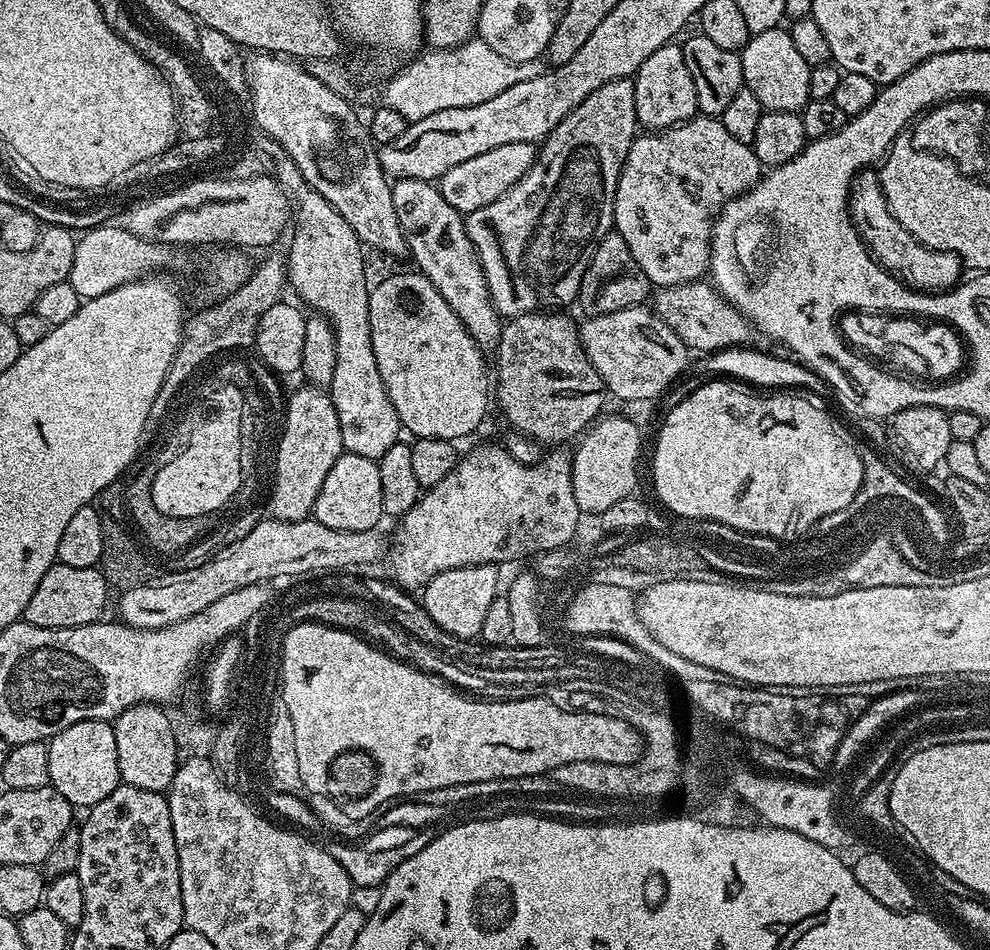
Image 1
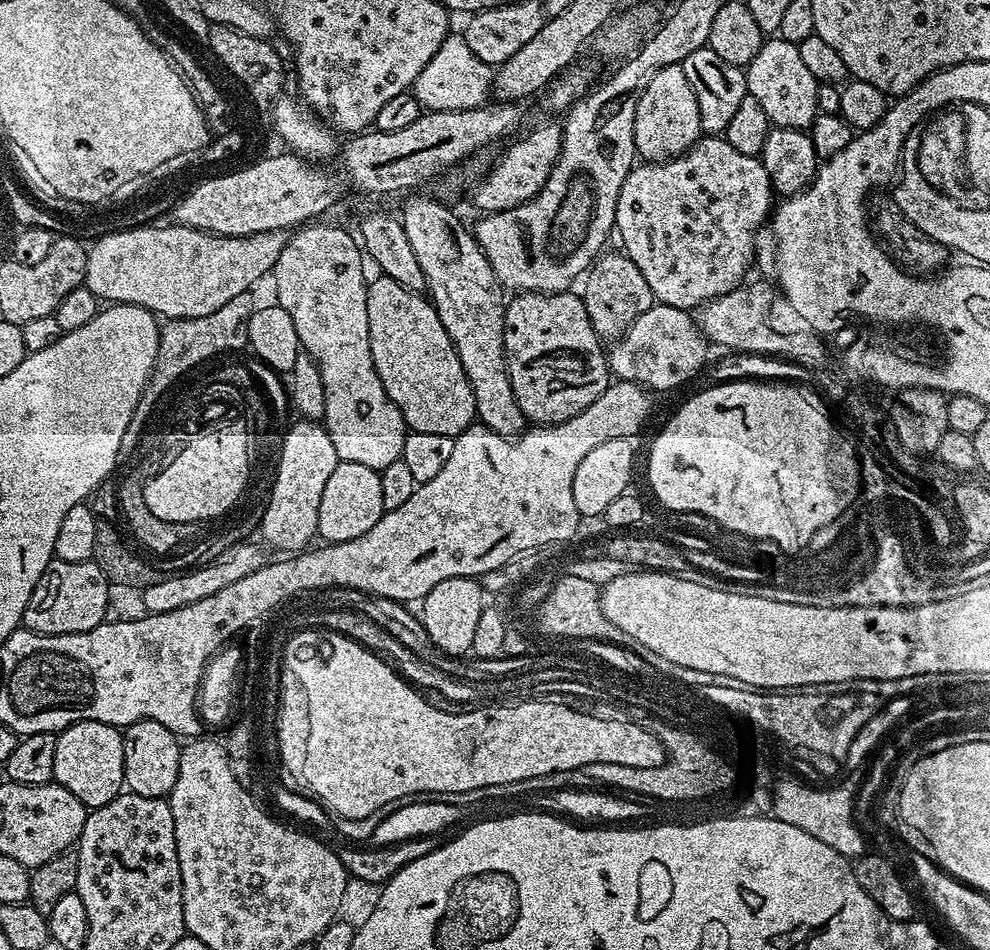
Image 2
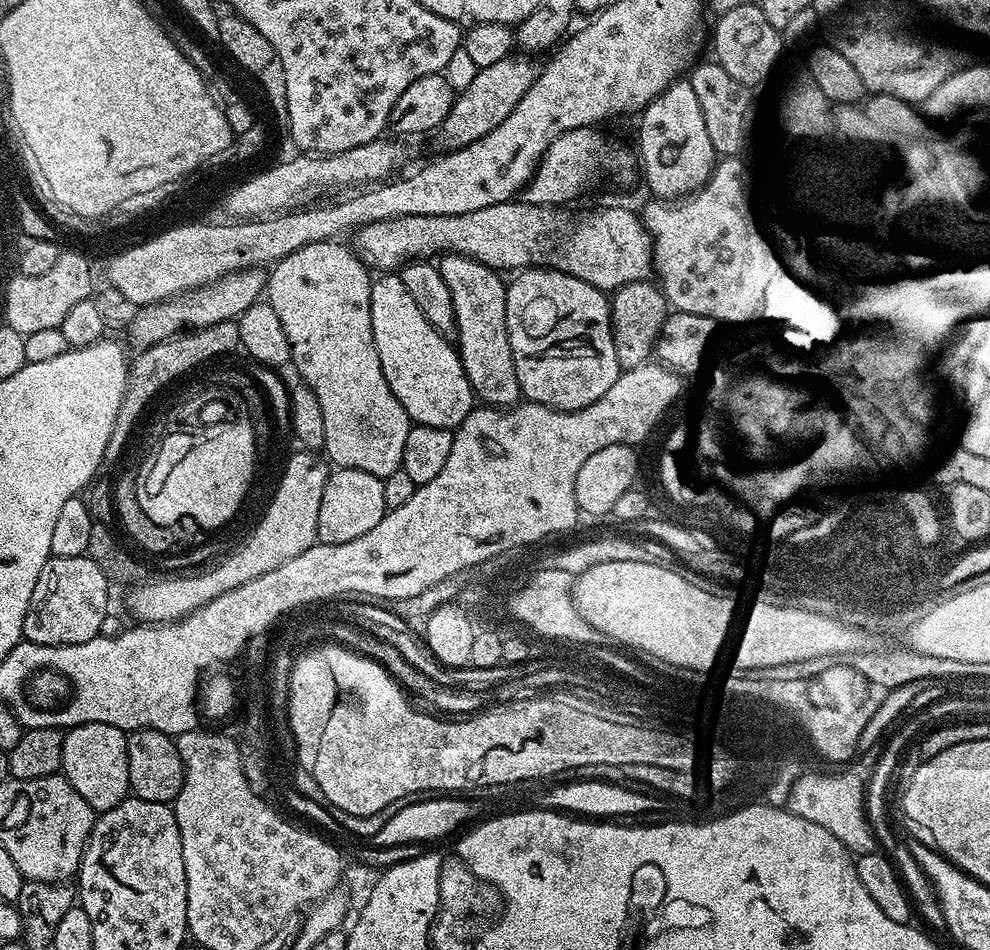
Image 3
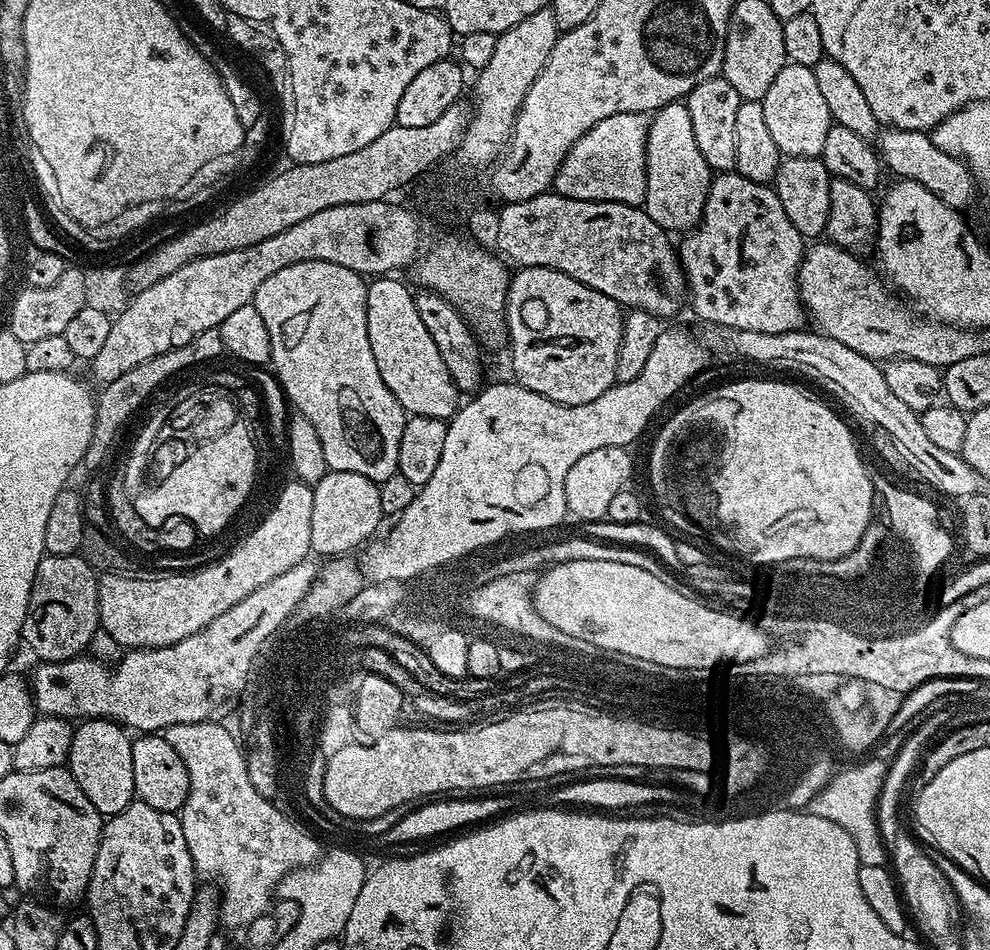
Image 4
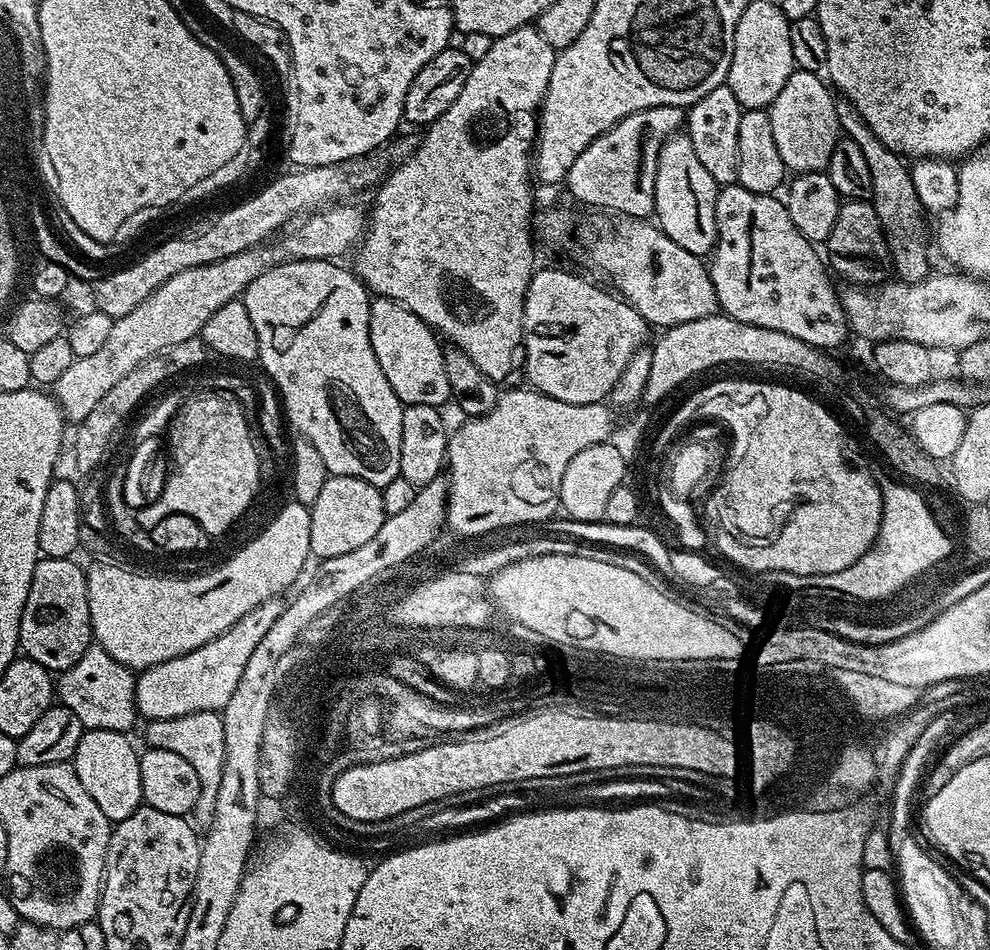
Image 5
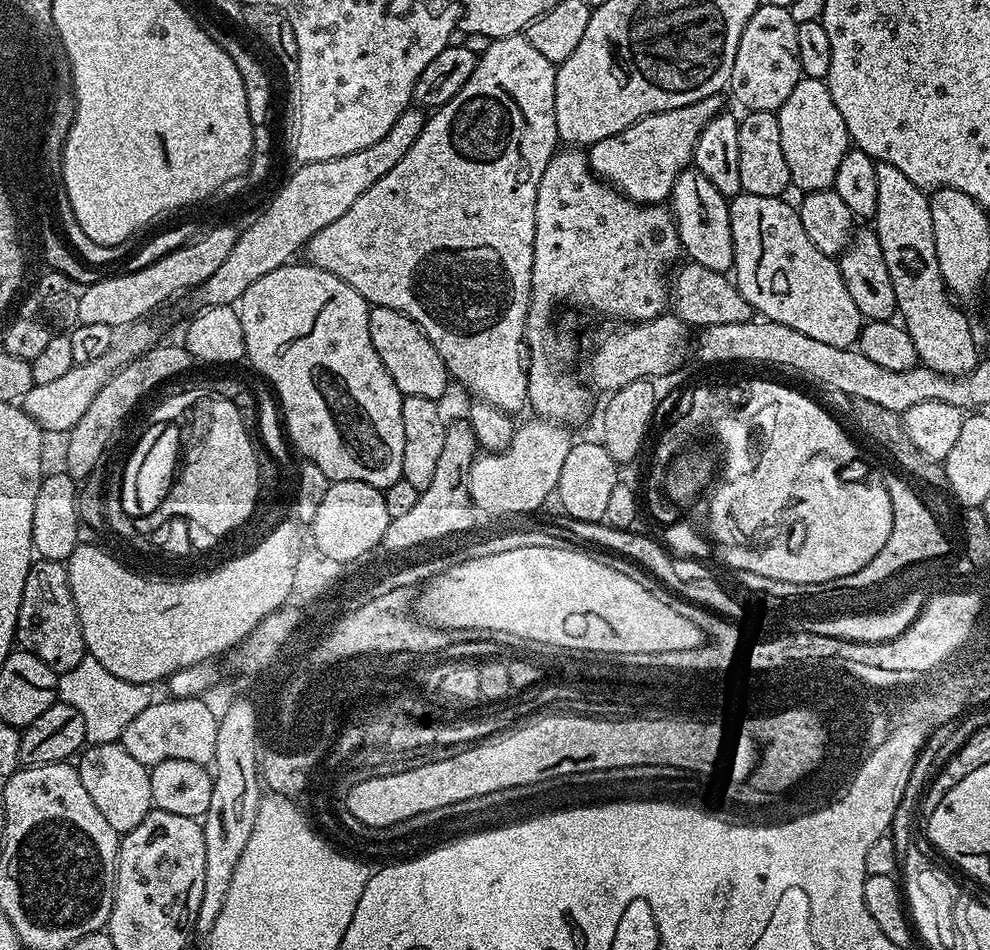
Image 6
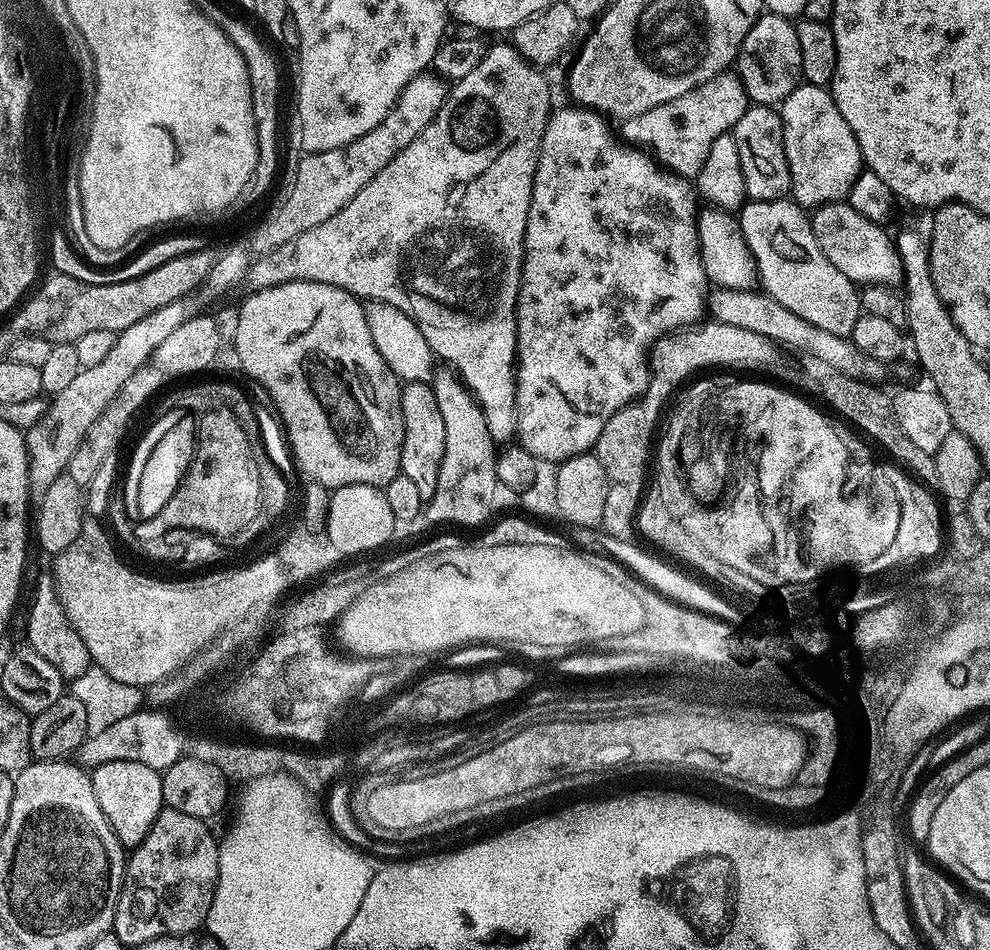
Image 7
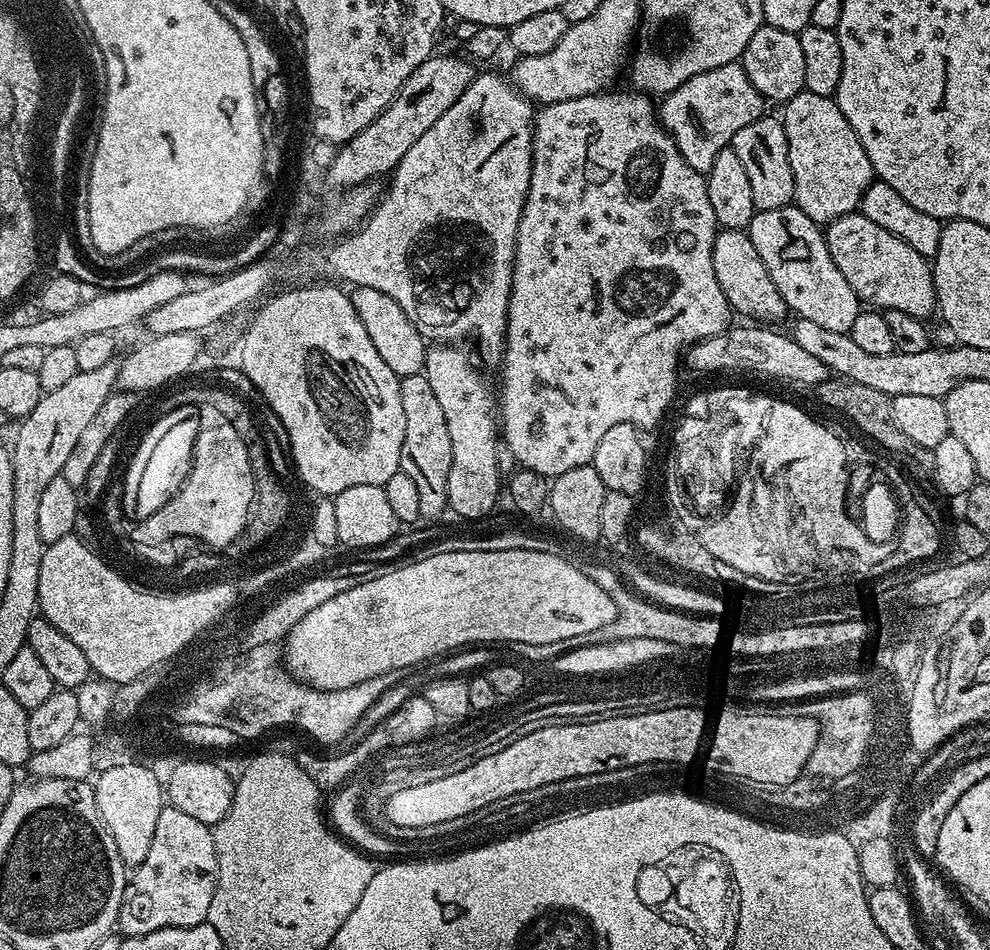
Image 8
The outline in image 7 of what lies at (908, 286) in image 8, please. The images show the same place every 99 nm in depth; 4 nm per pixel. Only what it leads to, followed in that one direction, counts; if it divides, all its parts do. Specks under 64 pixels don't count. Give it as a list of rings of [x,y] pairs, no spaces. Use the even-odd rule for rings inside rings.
[[[846,202],[822,204],[810,216],[814,238],[818,238],[818,246],[822,246],[822,254],[846,274],[857,286],[870,284],[899,285],[904,279],[904,271],[900,256],[891,235],[887,236],[881,225],[870,222],[858,210],[854,210]]]

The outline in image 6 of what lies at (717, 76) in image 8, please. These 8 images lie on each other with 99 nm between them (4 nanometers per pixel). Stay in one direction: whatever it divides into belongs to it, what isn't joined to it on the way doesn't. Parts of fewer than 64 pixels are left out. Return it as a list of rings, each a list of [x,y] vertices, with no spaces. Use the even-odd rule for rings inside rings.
[[[720,94],[707,96],[690,106],[678,106],[674,110],[650,114],[646,118],[634,122],[626,130],[622,130],[610,138],[602,138],[602,142],[591,145],[586,152],[588,165],[604,183],[611,184],[617,192],[621,192],[635,204],[664,204],[672,195],[674,182],[692,164],[692,155],[702,130],[725,107],[724,98]]]

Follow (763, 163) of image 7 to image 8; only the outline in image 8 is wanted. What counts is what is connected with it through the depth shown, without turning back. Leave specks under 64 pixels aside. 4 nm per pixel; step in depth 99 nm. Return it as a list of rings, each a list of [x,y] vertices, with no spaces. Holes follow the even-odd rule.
[[[771,114],[759,116],[750,126],[742,126],[734,134],[731,145],[734,154],[746,169],[746,178],[750,178],[750,191],[757,212],[787,208],[793,203],[794,174],[790,170],[790,154],[786,142],[786,130],[783,119],[776,120]]]

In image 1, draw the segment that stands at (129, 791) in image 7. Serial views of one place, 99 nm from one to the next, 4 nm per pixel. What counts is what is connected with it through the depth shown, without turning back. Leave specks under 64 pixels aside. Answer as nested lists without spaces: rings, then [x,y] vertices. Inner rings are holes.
[[[83,720],[74,722],[74,726],[66,726],[66,730],[47,741],[50,750],[50,785],[62,794],[77,809],[91,810],[95,804],[102,802],[122,781],[118,770],[118,742],[114,742],[114,730],[107,720]]]

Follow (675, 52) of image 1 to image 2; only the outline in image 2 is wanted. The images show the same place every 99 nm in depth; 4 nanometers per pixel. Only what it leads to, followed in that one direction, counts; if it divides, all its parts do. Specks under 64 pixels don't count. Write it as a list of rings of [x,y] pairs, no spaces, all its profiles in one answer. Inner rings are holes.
[[[671,64],[658,70],[658,74],[650,78],[650,86],[642,90],[638,98],[638,110],[634,110],[634,146],[637,157],[644,162],[673,160],[691,148],[701,135],[698,98],[694,98],[694,90],[686,78],[684,65]]]

